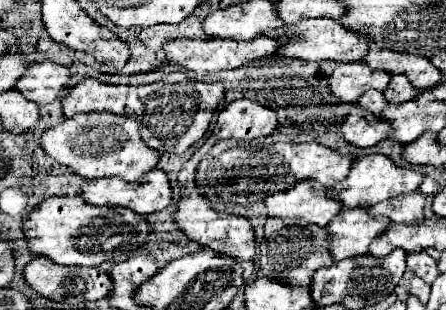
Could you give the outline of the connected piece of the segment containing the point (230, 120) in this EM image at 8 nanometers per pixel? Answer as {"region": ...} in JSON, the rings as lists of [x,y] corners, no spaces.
{"region":[[[234,100],[218,114],[216,126],[208,142],[234,138],[234,140],[254,140],[260,136],[270,136],[276,132],[278,120],[274,110],[264,108],[252,100]]]}

